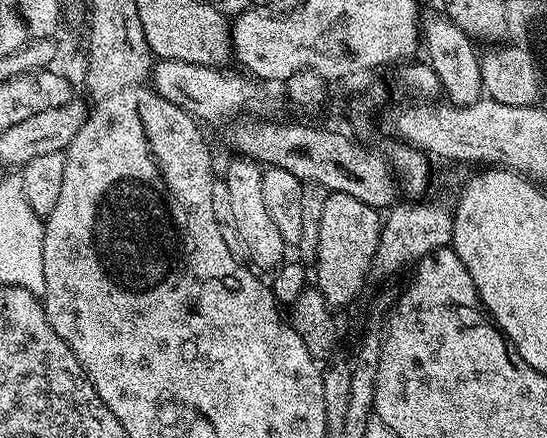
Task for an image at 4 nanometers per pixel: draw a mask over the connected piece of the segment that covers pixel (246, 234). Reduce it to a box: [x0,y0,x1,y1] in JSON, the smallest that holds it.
[225,157,289,272]

